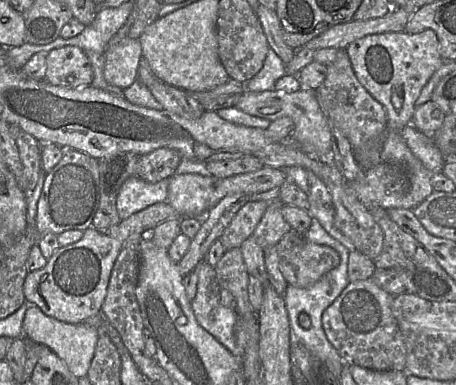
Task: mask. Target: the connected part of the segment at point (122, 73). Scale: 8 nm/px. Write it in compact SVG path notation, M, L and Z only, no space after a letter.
M124 39L105 51L104 78L121 89L129 87L138 77L142 47L138 39Z

